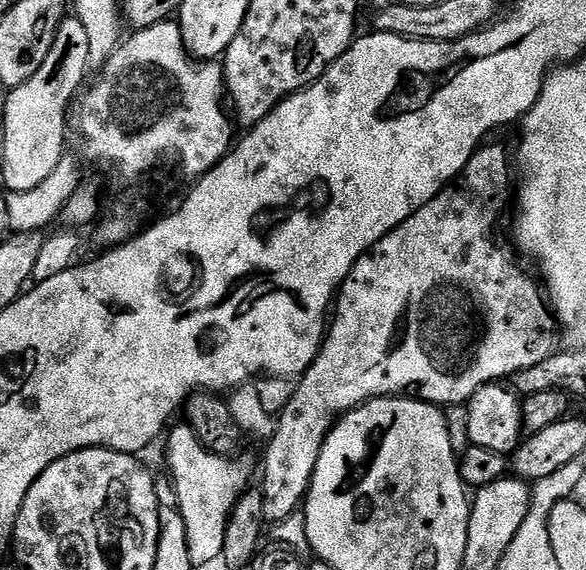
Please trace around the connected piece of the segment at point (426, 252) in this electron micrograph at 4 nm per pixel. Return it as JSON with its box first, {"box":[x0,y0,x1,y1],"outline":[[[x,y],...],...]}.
{"box":[259,144,559,524],"outline":[[[490,144],[482,145],[474,154],[471,156],[471,160],[463,168],[463,172],[459,177],[453,179],[445,189],[438,192],[437,195],[433,197],[431,201],[427,204],[423,204],[423,208],[419,208],[419,212],[415,212],[407,220],[403,220],[403,224],[399,224],[399,228],[395,228],[387,236],[383,236],[383,240],[379,240],[373,245],[368,252],[366,252],[363,257],[355,264],[355,268],[351,268],[351,272],[343,280],[340,290],[337,291],[337,297],[335,299],[335,313],[332,315],[331,321],[327,326],[327,333],[325,336],[325,341],[321,344],[321,351],[315,356],[315,360],[305,369],[305,373],[300,375],[299,381],[296,383],[298,386],[294,385],[292,387],[289,399],[287,404],[282,408],[280,414],[276,415],[275,421],[276,426],[274,428],[274,434],[271,436],[267,442],[268,448],[265,452],[265,479],[259,483],[259,489],[262,496],[265,498],[263,500],[263,508],[265,509],[265,520],[266,523],[276,524],[281,521],[287,520],[288,517],[292,514],[298,513],[302,509],[303,503],[305,501],[305,496],[309,492],[309,485],[313,479],[313,473],[315,472],[315,464],[319,464],[319,452],[323,448],[325,443],[325,438],[329,434],[330,430],[333,428],[333,423],[337,421],[338,417],[342,414],[345,414],[349,410],[353,410],[356,406],[362,406],[364,402],[370,402],[373,398],[387,398],[390,396],[405,396],[409,395],[415,398],[421,399],[422,402],[431,402],[435,406],[442,408],[448,408],[451,406],[465,406],[468,403],[468,400],[471,396],[475,396],[475,392],[479,392],[479,388],[484,386],[496,383],[498,380],[509,380],[512,379],[514,374],[517,374],[523,368],[533,368],[535,364],[543,364],[543,360],[550,358],[555,351],[558,349],[557,338],[559,342],[559,323],[551,313],[550,303],[547,301],[546,295],[543,293],[543,286],[536,277],[532,278],[523,267],[517,263],[518,255],[515,253],[514,247],[512,245],[504,246],[503,243],[497,239],[497,221],[501,218],[501,213],[505,210],[505,205],[510,205],[511,202],[511,191],[515,186],[515,170],[512,170],[509,167],[509,154],[501,146],[489,146]]]}

